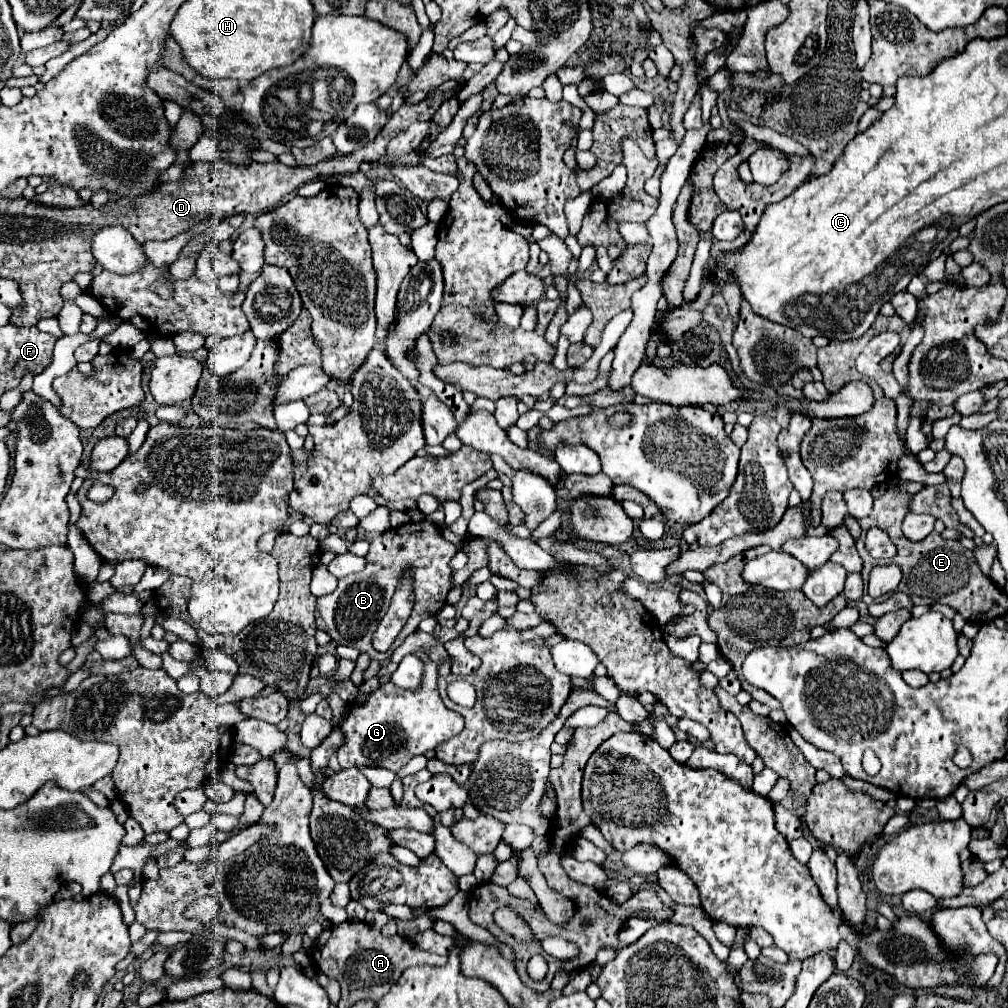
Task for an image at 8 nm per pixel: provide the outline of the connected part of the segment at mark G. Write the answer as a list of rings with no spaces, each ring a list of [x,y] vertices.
[[[424,662],[421,686],[417,690],[403,690],[395,684],[379,686],[363,706],[351,706],[341,724],[345,744],[337,750],[341,768],[377,766],[399,772],[413,756],[433,750],[437,744],[453,738],[463,730],[461,714],[445,708],[437,692],[438,665]]]

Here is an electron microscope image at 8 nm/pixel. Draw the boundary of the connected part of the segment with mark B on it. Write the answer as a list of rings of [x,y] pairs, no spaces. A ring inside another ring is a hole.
[[[409,522],[405,526],[391,528],[375,536],[371,540],[369,554],[365,556],[367,560],[365,568],[353,576],[341,578],[335,592],[317,598],[317,610],[315,610],[317,628],[325,630],[337,644],[353,646],[359,652],[365,652],[369,654],[369,658],[379,660],[379,662],[388,661],[393,650],[409,634],[417,630],[417,624],[427,616],[435,616],[441,610],[441,606],[447,602],[447,592],[451,590],[451,574],[453,574],[449,568],[449,560],[455,556],[455,552],[457,552],[457,546],[447,542],[441,536],[439,528],[431,522]],[[405,566],[413,566],[413,574],[415,574],[415,596],[417,598],[415,598],[413,614],[409,622],[403,626],[403,630],[399,632],[390,650],[377,652],[371,646],[371,636],[377,630],[377,624],[381,622],[381,618],[385,616],[391,604],[391,596],[397,588],[398,579],[401,578]]]

